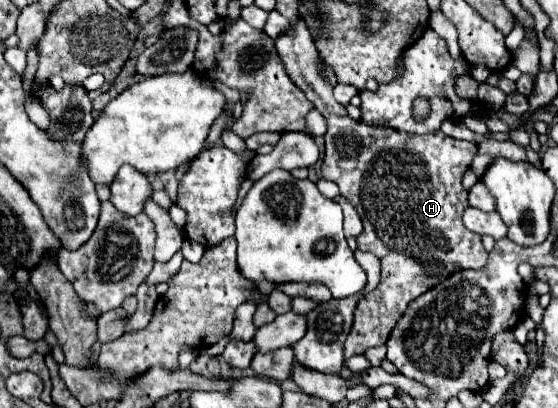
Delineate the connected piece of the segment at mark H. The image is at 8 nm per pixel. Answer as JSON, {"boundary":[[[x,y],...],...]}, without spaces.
{"boundary":[[[302,18],[290,22],[288,32],[276,38],[276,50],[296,82],[326,118],[328,132],[322,178],[340,186],[340,194],[356,208],[364,232],[356,238],[362,252],[372,252],[382,262],[382,276],[376,290],[368,292],[354,312],[354,326],[344,344],[346,358],[362,354],[366,348],[386,344],[392,328],[406,306],[432,286],[440,284],[454,270],[482,268],[488,252],[480,236],[464,228],[462,212],[468,208],[462,174],[472,164],[478,146],[456,140],[442,130],[430,134],[396,132],[352,120],[346,108],[332,96],[332,86],[320,72],[314,38]]]}

